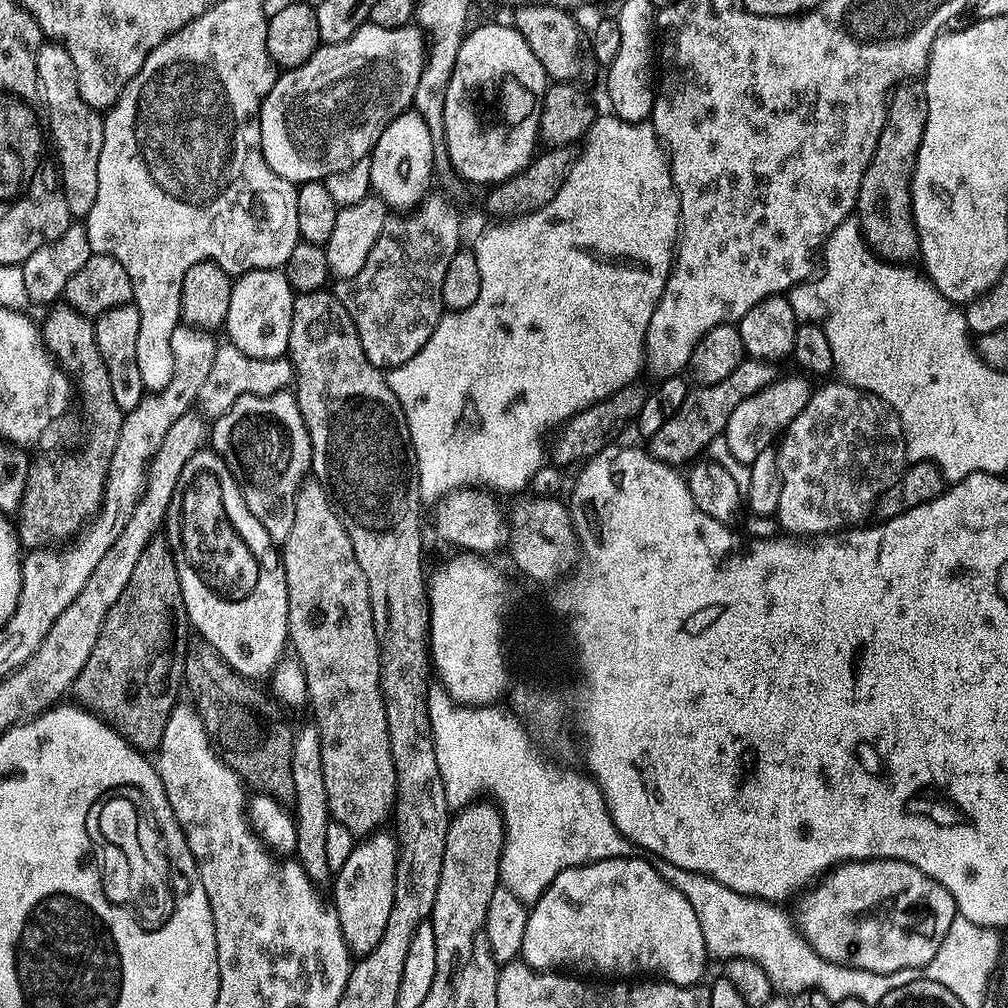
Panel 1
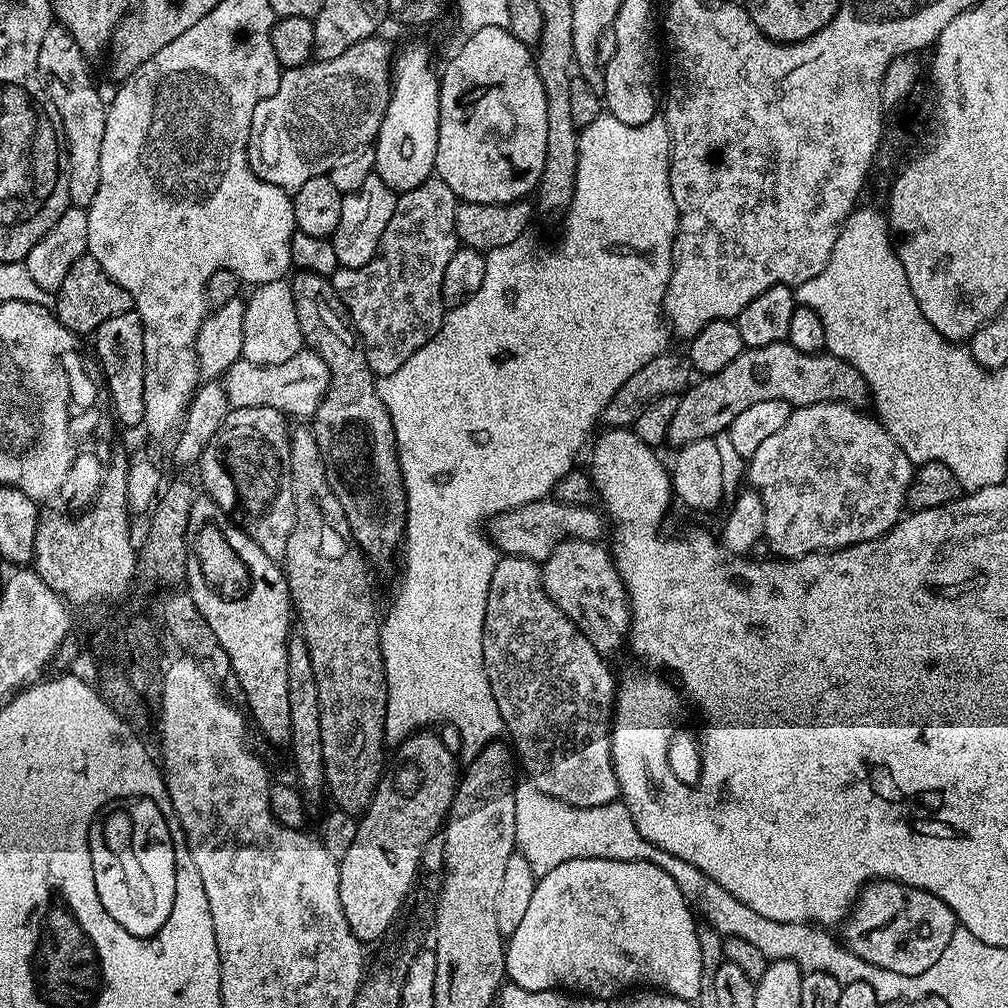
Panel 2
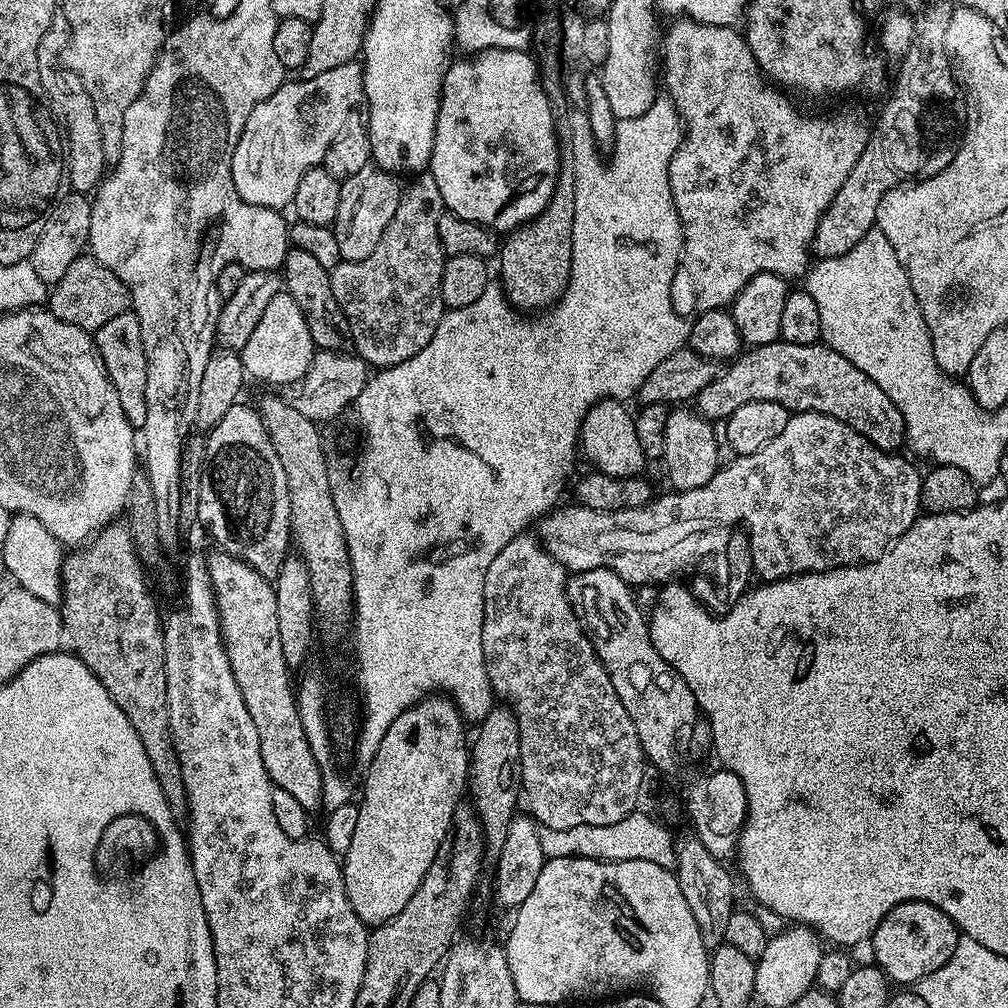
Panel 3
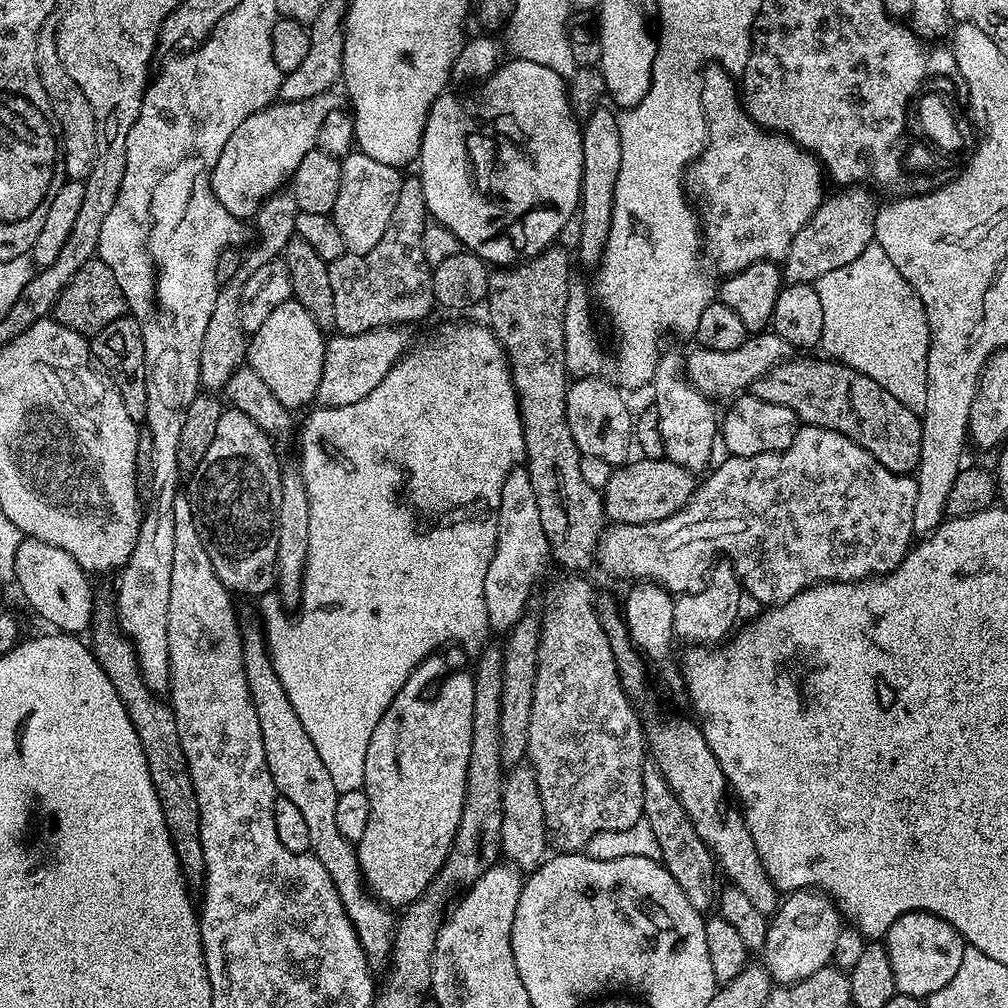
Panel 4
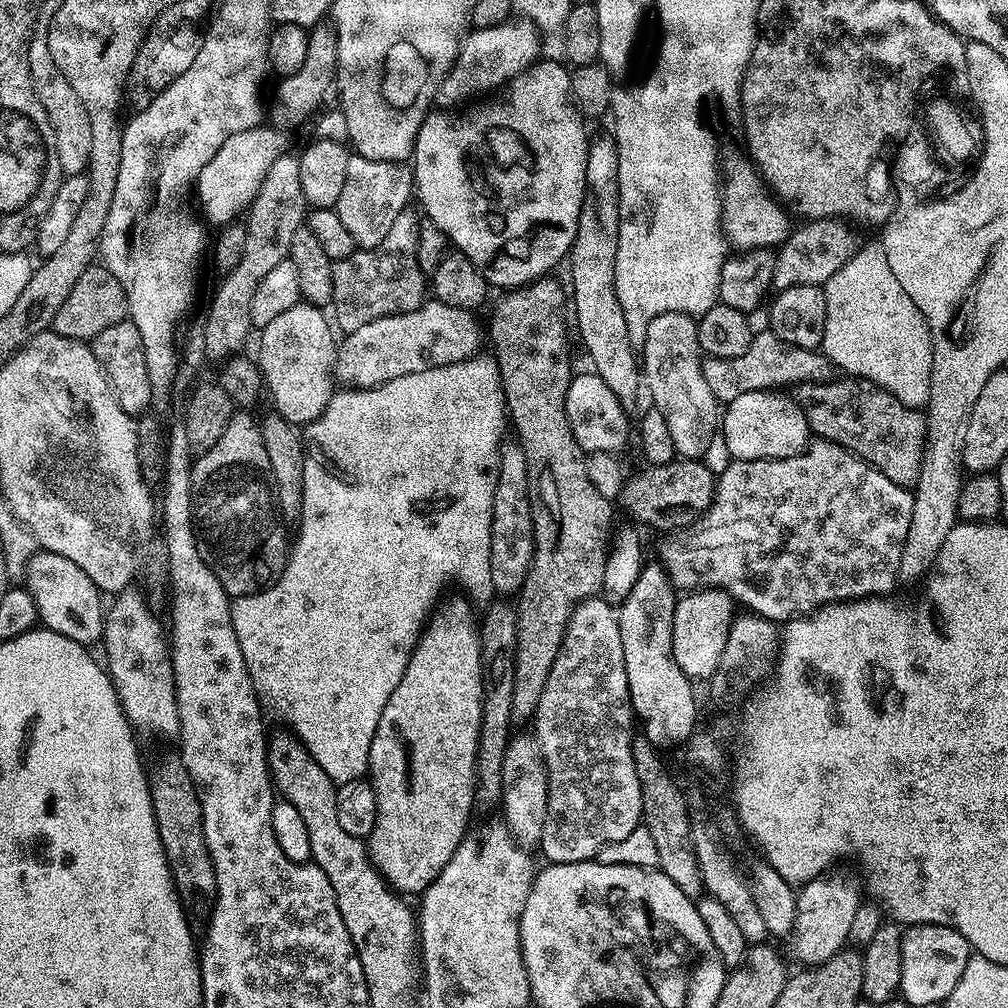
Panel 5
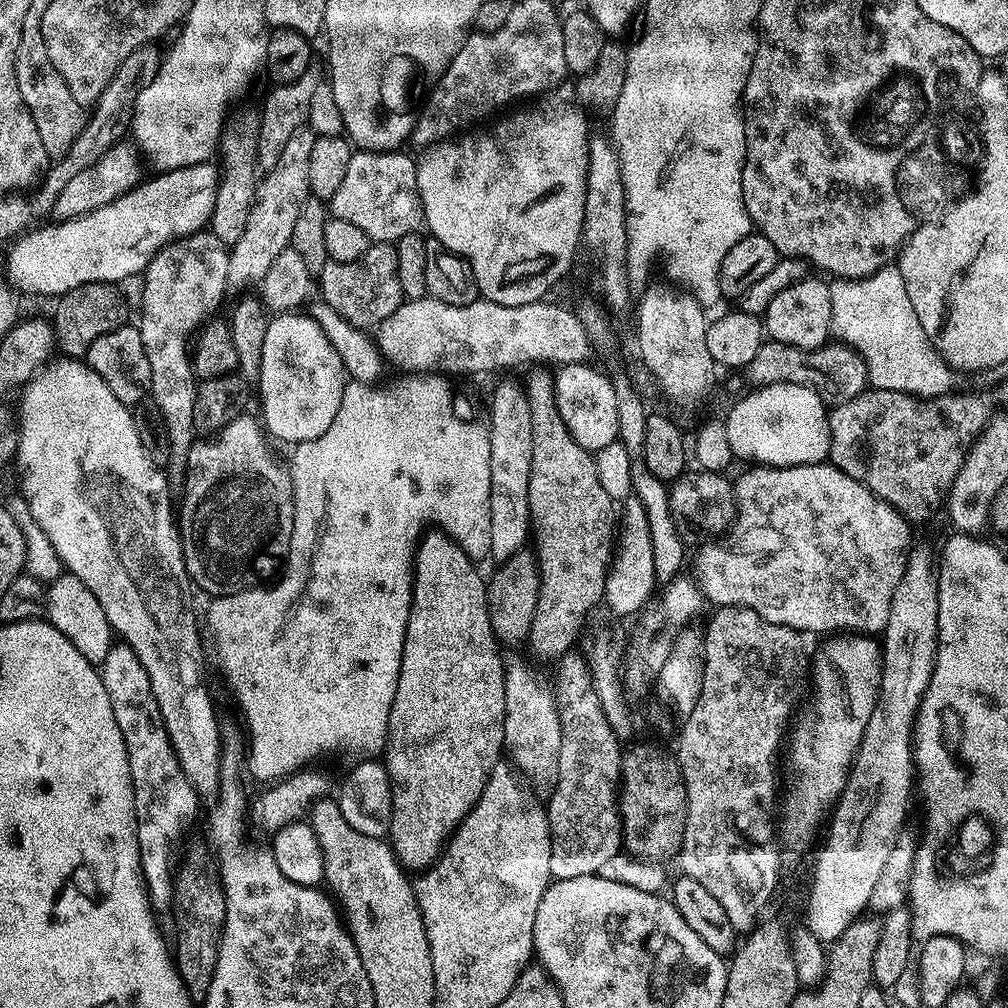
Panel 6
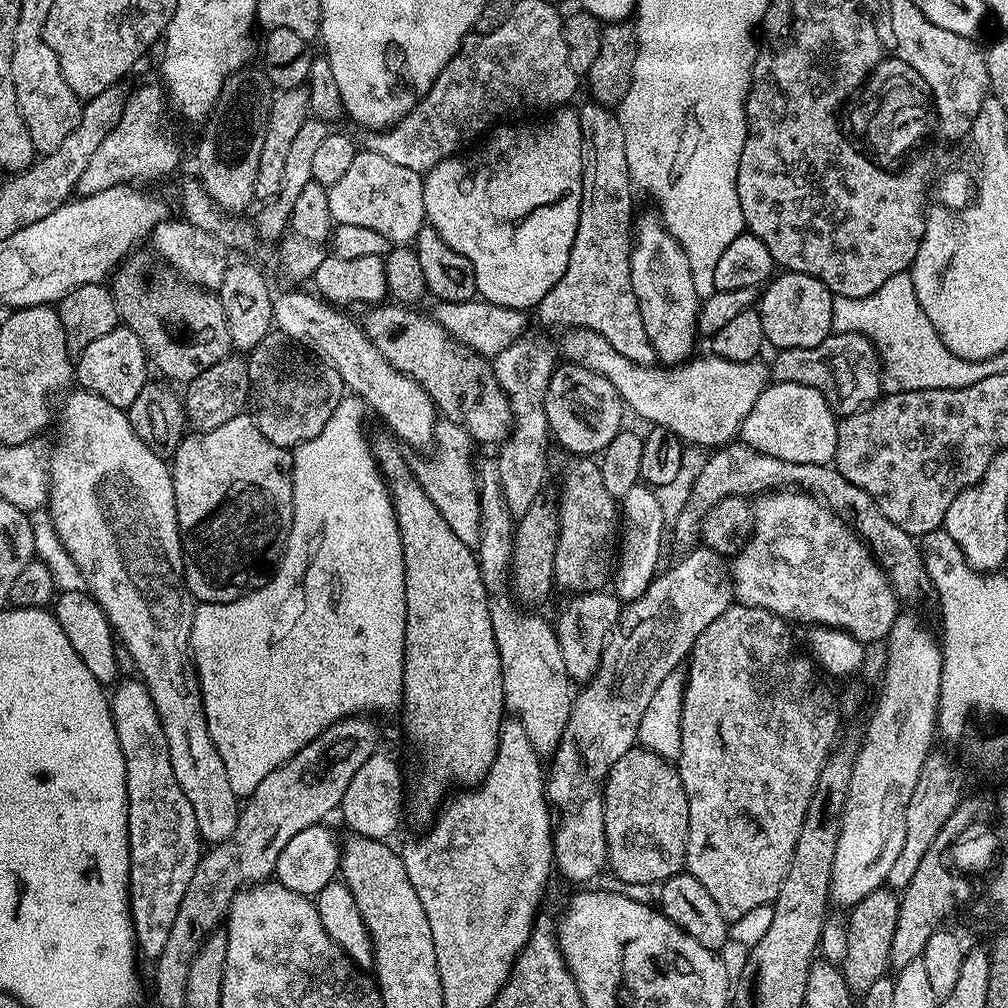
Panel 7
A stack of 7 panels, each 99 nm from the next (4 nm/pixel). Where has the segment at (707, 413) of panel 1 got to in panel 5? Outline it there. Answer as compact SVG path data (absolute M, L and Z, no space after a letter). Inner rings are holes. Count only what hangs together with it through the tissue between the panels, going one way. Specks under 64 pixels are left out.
M845 375L824 384L802 384L794 398L806 414L809 429L819 439L829 440L877 468L890 482L911 489L918 482L924 461L926 416L906 406L885 388L859 376Z

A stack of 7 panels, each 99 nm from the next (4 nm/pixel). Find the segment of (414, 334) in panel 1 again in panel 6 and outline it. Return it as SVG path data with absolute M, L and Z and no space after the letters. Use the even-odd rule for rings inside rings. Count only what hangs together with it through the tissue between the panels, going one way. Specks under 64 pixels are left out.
M376 242L362 254L358 262L334 262L329 260L318 273L318 292L321 292L323 303L328 304L346 322L355 328L365 330L375 329L398 306L404 303L406 297L402 290L402 282L398 280L398 254L396 245L392 242Z

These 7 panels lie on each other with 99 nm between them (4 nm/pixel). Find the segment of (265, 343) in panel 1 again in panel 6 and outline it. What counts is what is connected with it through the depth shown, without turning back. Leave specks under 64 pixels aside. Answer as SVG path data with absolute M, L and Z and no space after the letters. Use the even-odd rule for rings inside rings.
M293 310L269 319L258 385L263 427L273 441L285 440L288 446L326 434L334 414L338 414L338 406L342 406L346 383L344 363L330 338L326 338L322 326L311 315L300 314Z

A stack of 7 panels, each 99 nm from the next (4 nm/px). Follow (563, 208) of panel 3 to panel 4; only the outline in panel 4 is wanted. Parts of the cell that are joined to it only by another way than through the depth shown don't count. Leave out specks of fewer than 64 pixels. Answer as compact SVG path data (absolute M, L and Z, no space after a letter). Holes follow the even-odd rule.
M560 246L547 248L540 256L533 256L530 260L525 260L515 266L500 266L495 269L488 277L488 299L486 309L488 308L488 320L493 334L498 338L500 345L504 347L504 353L508 355L508 366L512 373L512 385L516 391L516 402L520 406L520 421L524 427L524 450L526 453L526 467L530 474L532 489L538 502L538 514L542 514L542 530L546 530L546 538L550 549L550 556L553 561L556 560L564 568L569 568L569 573L580 574L583 568L593 567L594 557L598 552L600 537L606 528L606 517L604 514L604 497L601 493L594 490L582 478L582 473L578 467L581 453L574 442L574 434L570 434L570 426L566 418L566 394L570 383L570 369L568 359L566 358L566 334L564 333L564 319L568 313L568 298L573 291L572 272L568 269L568 256L560 249Z

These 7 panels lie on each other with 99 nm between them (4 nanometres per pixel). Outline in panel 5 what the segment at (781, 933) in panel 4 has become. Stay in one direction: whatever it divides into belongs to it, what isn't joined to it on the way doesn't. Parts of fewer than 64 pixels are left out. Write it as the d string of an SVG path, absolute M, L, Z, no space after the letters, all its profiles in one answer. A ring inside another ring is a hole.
M821 874L799 889L796 897L796 956L808 966L826 962L835 952L841 951L849 943L850 925L854 914L862 903L860 888L844 876Z

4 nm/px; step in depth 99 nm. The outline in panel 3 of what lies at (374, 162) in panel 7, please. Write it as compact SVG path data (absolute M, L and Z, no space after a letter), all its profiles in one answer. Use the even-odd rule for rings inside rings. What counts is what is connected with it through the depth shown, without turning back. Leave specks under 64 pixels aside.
M369 162L365 168L358 170L358 174L350 174L350 178L342 181L334 225L341 260L361 260L374 254L374 246L378 246L386 226L390 226L394 210L398 210L402 184L396 180L399 179L393 173Z

